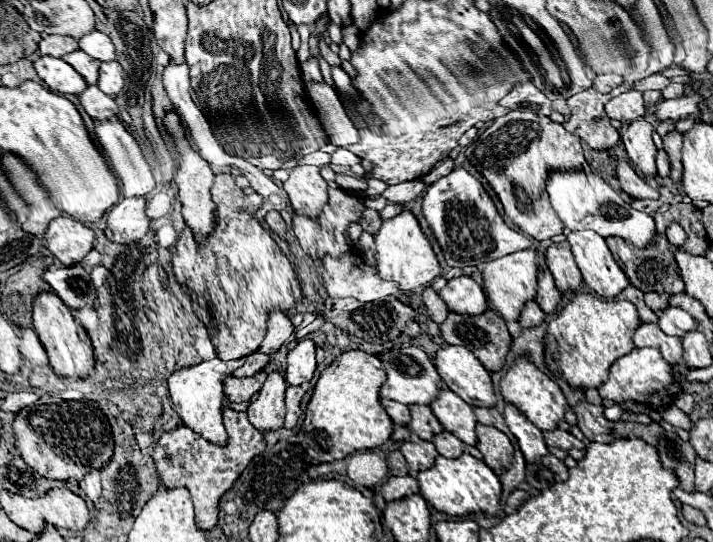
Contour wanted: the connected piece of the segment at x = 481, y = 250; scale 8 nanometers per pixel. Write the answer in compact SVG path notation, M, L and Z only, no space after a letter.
M461 167L427 187L423 195L423 215L427 217L449 267L465 267L473 265L473 261L493 261L531 247L531 239L505 225L483 185Z

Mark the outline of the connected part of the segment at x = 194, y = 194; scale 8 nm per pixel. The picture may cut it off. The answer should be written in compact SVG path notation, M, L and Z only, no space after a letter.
M169 111L169 113L165 115L163 123L165 123L167 131L173 135L175 145L177 145L177 151L181 153L181 165L179 165L179 171L177 171L177 175L175 175L175 183L177 183L177 187L179 187L179 199L181 199L181 205L183 205L183 207L181 207L181 213L183 213L183 219L185 219L187 227L193 231L195 241L197 241L197 243L203 243L203 241L211 235L211 231L215 229L215 203L213 203L211 193L209 193L215 175L213 175L209 163L207 163L197 151L191 149L187 137L185 137L185 129L183 129L183 125L181 125L179 115L177 115L175 111Z

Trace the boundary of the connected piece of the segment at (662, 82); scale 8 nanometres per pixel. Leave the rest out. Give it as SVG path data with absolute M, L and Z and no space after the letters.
M649 75L647 79L643 79L643 81L637 81L635 83L635 89L639 89L641 93L643 91L649 91L649 89L657 89L657 91L663 91L667 85L669 85L671 81L667 79L667 77L663 77L663 75Z

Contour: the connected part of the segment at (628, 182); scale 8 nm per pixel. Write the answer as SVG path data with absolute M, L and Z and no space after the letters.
M627 161L617 163L617 179L621 183L621 189L631 195L633 199L659 199L659 191L649 187L645 179L641 179L633 167L629 167Z

